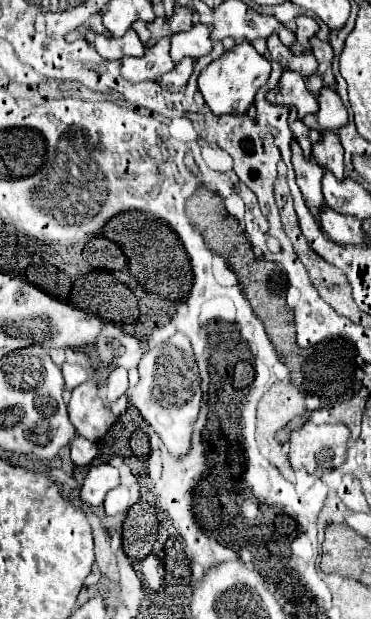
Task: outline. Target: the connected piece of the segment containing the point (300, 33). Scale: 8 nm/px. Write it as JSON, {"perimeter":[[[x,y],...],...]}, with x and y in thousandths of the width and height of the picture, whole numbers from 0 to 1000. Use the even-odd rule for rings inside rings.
{"perimeter":[[[803,27],[798,31],[798,69],[814,73],[819,82],[841,82],[836,60],[857,53],[857,37],[841,27]]]}

